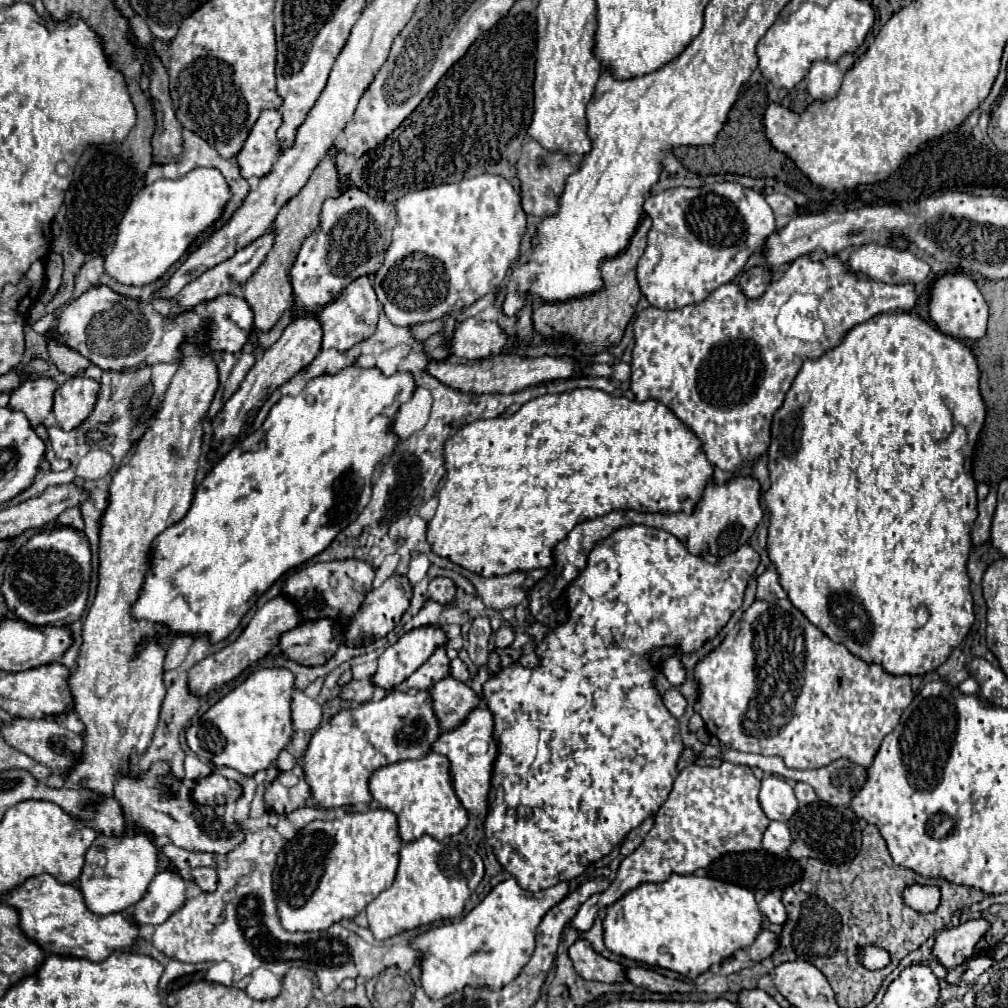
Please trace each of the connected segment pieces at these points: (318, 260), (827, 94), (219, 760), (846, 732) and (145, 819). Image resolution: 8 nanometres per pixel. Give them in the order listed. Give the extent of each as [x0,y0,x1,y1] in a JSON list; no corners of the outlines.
[[290,185,396,315],[806,61,842,101],[186,667,294,775],[692,599,914,769],[114,761,244,853]]

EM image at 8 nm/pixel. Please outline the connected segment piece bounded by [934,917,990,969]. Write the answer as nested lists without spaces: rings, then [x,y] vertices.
[[[980,917],[972,919],[968,923],[962,923],[954,929],[944,929],[936,935],[934,945],[934,957],[946,967],[958,967],[964,959],[968,959],[974,953],[976,943],[984,937],[984,933],[990,929],[990,923]]]

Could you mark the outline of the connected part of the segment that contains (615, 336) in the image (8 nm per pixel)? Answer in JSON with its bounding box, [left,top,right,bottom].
[532,215,652,353]

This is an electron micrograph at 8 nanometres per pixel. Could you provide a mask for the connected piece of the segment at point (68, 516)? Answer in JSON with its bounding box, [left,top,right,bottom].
[58,507,84,531]

